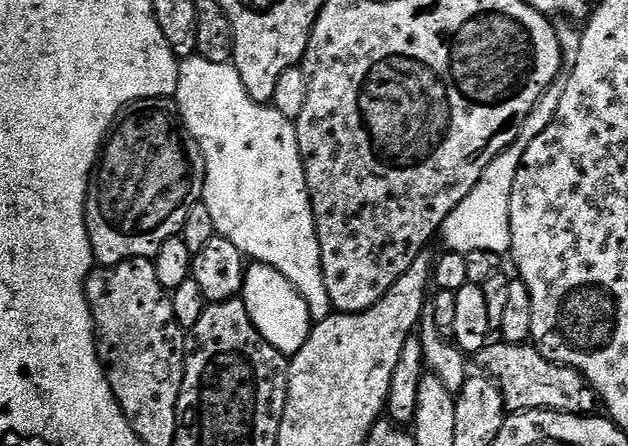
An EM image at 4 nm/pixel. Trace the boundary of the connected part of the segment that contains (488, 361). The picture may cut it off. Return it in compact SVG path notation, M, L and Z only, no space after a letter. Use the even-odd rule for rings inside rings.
M489 344L478 355L485 374L500 387L504 407L509 414L525 413L531 409L553 409L556 413L592 415L597 412L598 398L591 383L578 370L555 365L531 344ZM597 405L597 409L596 409Z

